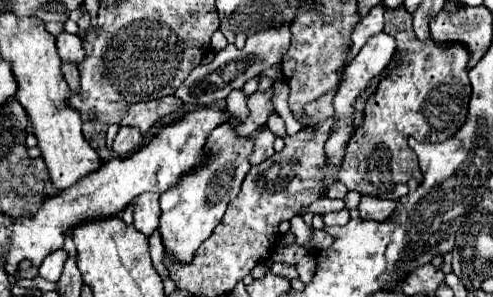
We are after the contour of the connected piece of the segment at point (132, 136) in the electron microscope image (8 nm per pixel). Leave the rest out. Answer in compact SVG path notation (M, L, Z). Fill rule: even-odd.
M121 127L115 141L113 141L113 151L119 155L119 157L125 157L125 155L131 155L137 151L137 147L141 145L143 141L143 135L139 129L135 127Z

